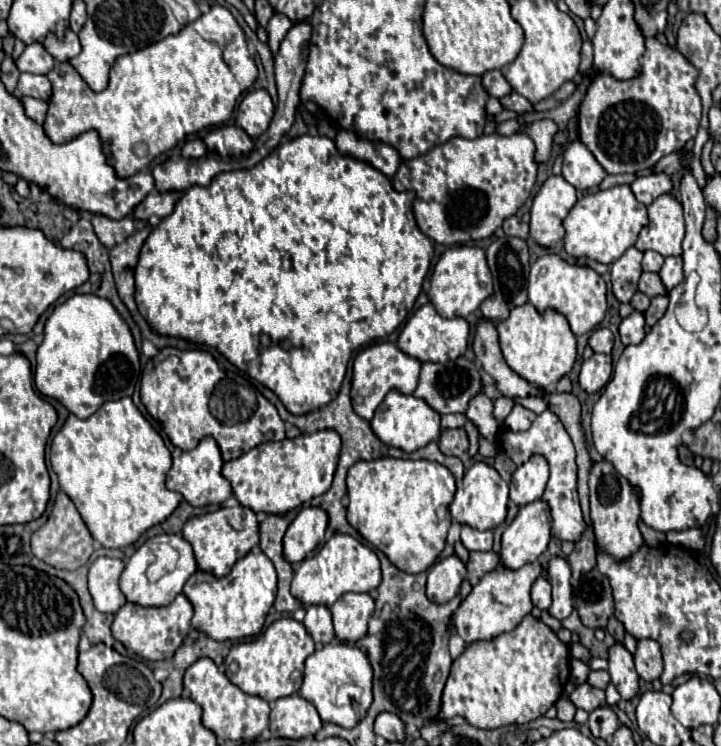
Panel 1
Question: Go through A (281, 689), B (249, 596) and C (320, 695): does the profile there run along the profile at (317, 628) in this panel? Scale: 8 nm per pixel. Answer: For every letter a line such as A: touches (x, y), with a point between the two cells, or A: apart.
A: touches (309, 634)
B: apart
C: touches (327, 643)

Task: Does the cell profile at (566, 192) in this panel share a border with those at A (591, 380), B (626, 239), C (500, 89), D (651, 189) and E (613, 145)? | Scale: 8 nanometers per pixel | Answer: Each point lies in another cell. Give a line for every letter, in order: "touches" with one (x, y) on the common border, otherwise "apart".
A: apart
B: touches (565, 217)
C: apart
D: apart
E: apart

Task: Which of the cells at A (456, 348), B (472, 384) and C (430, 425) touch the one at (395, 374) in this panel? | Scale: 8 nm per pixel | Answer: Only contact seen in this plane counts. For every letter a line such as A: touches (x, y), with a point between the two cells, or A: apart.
A: touches (406, 353)
B: touches (418, 379)
C: touches (384, 398)

